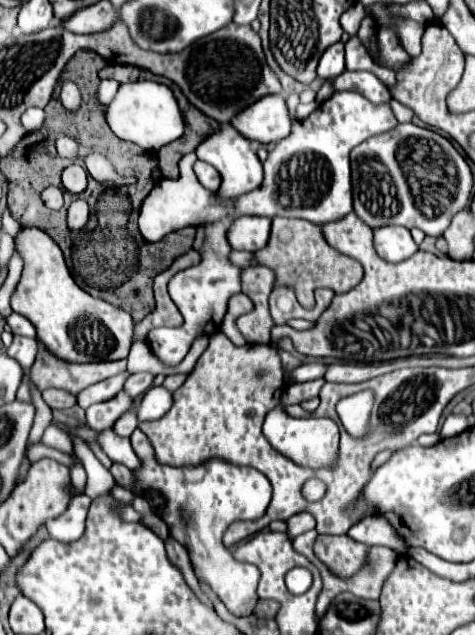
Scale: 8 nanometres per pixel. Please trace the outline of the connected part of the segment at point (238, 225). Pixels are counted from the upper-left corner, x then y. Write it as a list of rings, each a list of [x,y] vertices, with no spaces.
[[[239,216],[233,220],[227,238],[235,250],[257,252],[269,242],[271,220],[261,216]]]

